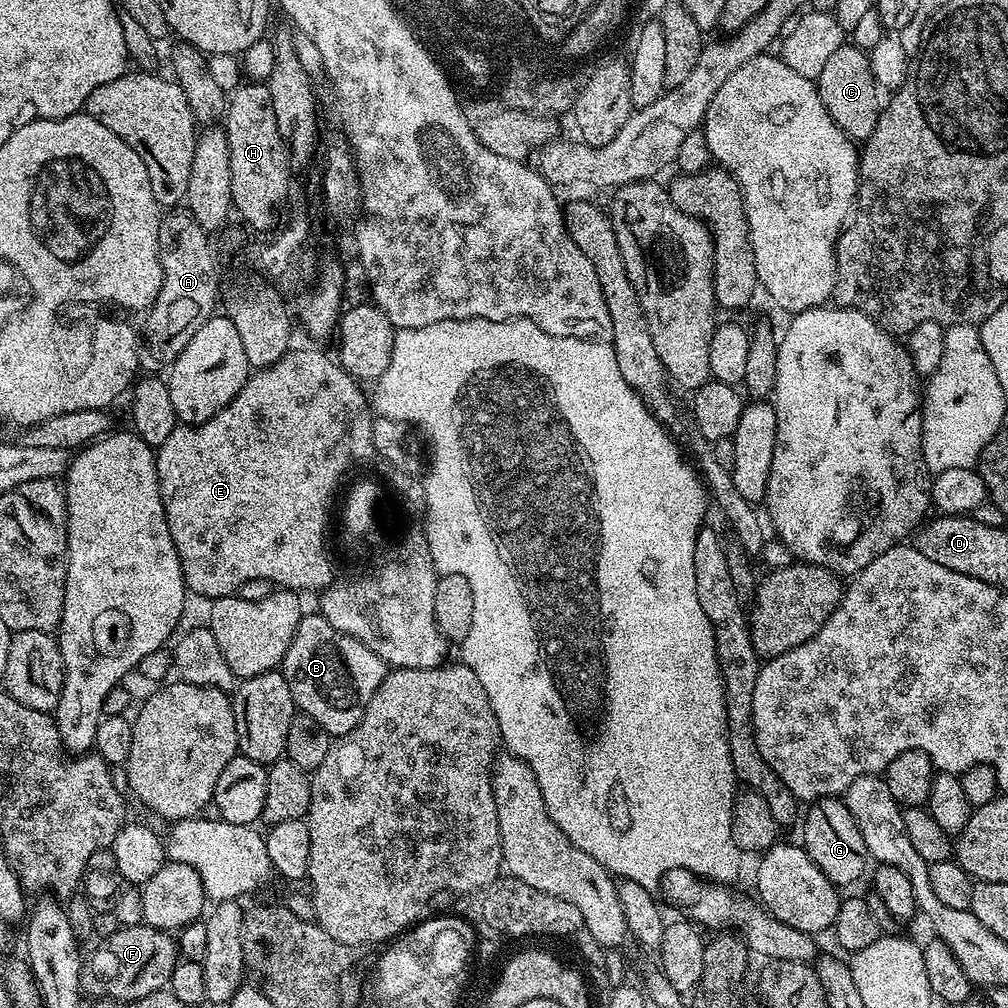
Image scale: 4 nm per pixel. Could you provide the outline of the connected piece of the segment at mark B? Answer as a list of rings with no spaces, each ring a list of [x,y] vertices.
[[[304,614],[298,622],[298,630],[294,630],[290,650],[286,650],[284,655],[282,673],[289,683],[295,707],[303,715],[314,718],[314,722],[321,724],[328,735],[335,738],[346,735],[350,730],[354,730],[354,726],[358,726],[370,698],[374,698],[378,686],[384,681],[386,665],[382,658],[378,658],[378,654],[374,654],[374,650],[366,647],[361,640],[347,636],[342,630],[330,626],[324,616]]]

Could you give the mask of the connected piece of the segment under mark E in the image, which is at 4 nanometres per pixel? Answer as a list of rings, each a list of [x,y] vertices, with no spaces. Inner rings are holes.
[[[293,347],[272,365],[253,371],[233,400],[226,406],[222,406],[222,410],[218,410],[214,418],[209,419],[212,424],[206,422],[195,426],[177,426],[170,434],[170,438],[166,438],[166,442],[162,442],[160,447],[155,449],[156,473],[158,478],[164,476],[164,484],[159,484],[160,497],[164,503],[164,516],[166,519],[172,516],[168,529],[170,534],[176,532],[174,546],[180,544],[178,558],[184,571],[184,587],[189,593],[197,592],[200,596],[208,596],[207,598],[230,596],[232,593],[228,588],[232,589],[232,576],[236,576],[236,572],[240,572],[240,576],[250,576],[252,579],[256,579],[256,572],[260,572],[260,578],[268,579],[273,586],[297,594],[304,592],[316,594],[327,588],[325,581],[328,580],[333,561],[329,559],[329,549],[326,547],[330,514],[324,510],[324,500],[332,504],[340,475],[355,460],[364,460],[374,452],[369,441],[370,428],[374,419],[369,397],[355,378],[345,368],[341,368],[331,355],[329,356],[316,348]],[[280,452],[288,452],[288,456],[296,456],[296,460],[300,460],[300,472],[284,472],[284,468],[280,468]],[[252,492],[268,492],[268,496],[252,496]]]

